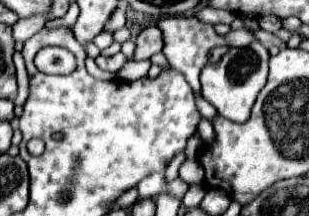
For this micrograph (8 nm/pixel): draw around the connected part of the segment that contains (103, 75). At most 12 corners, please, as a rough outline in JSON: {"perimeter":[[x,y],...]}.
{"perimeter":[[86,58],[86,68],[98,80],[116,80],[118,74],[100,70],[92,58]]}

